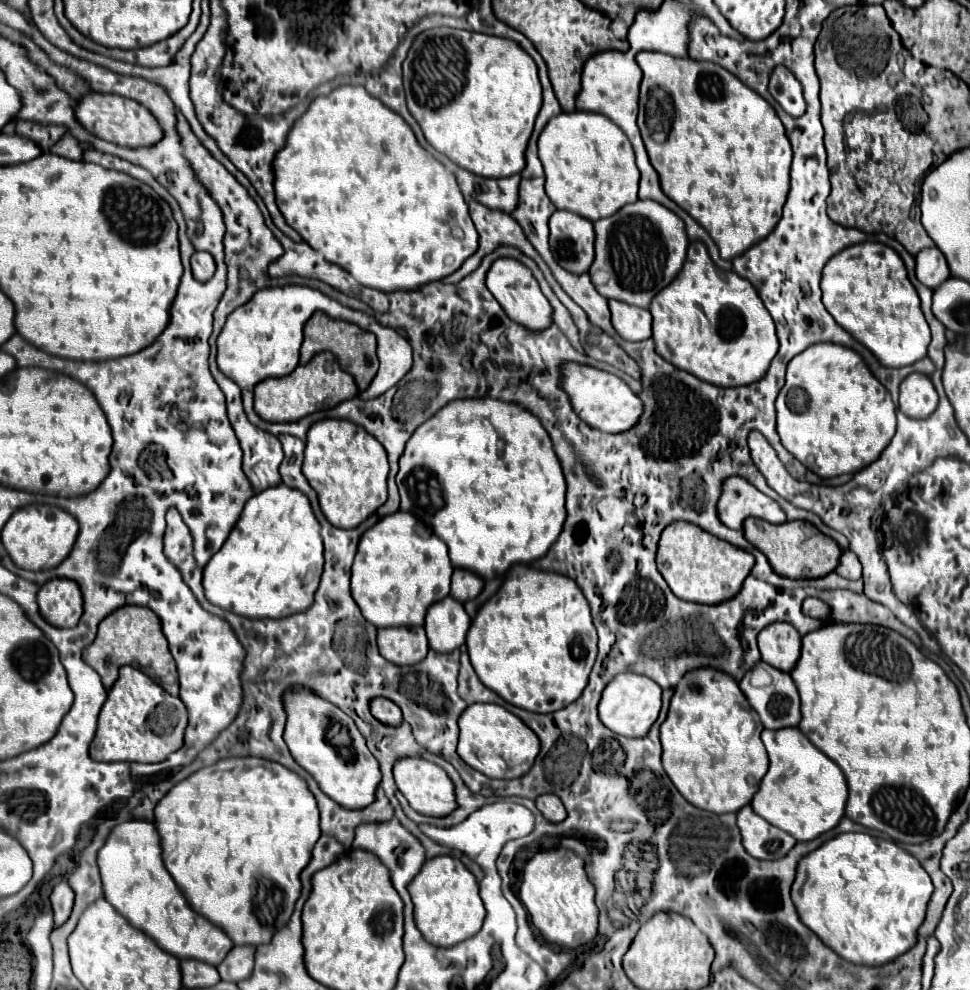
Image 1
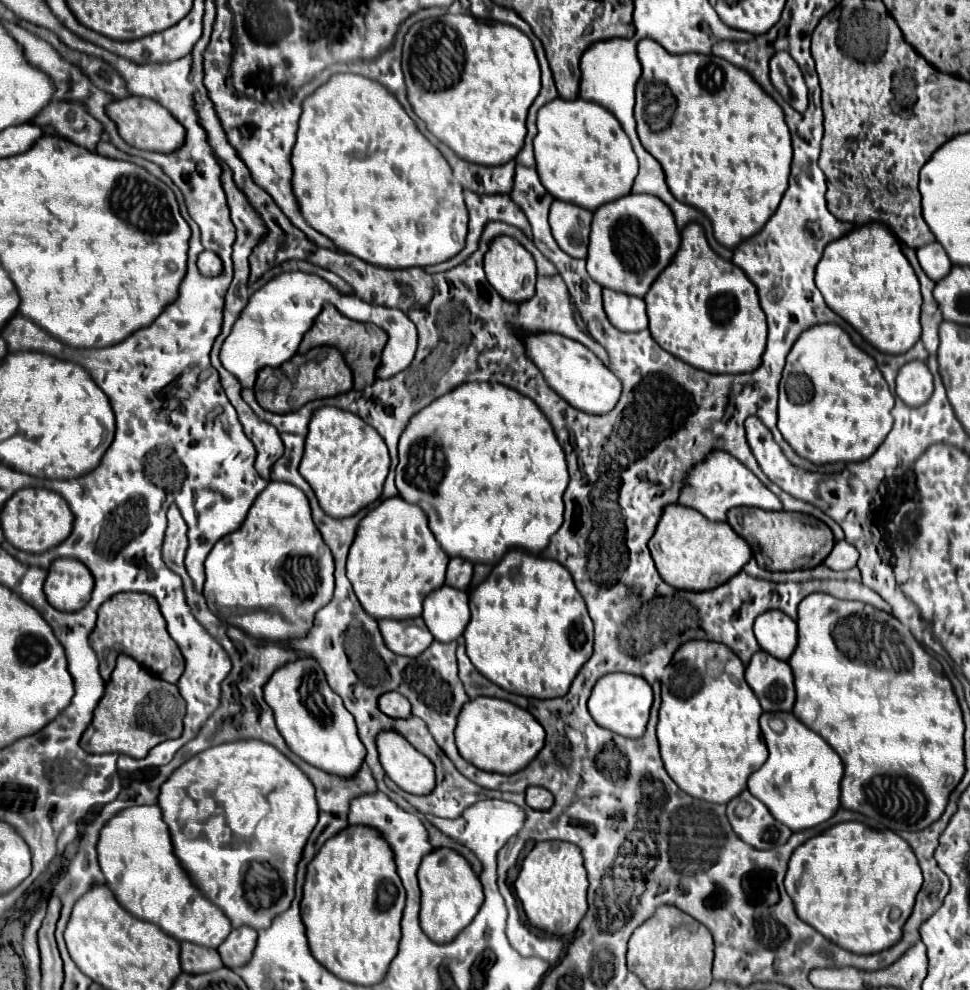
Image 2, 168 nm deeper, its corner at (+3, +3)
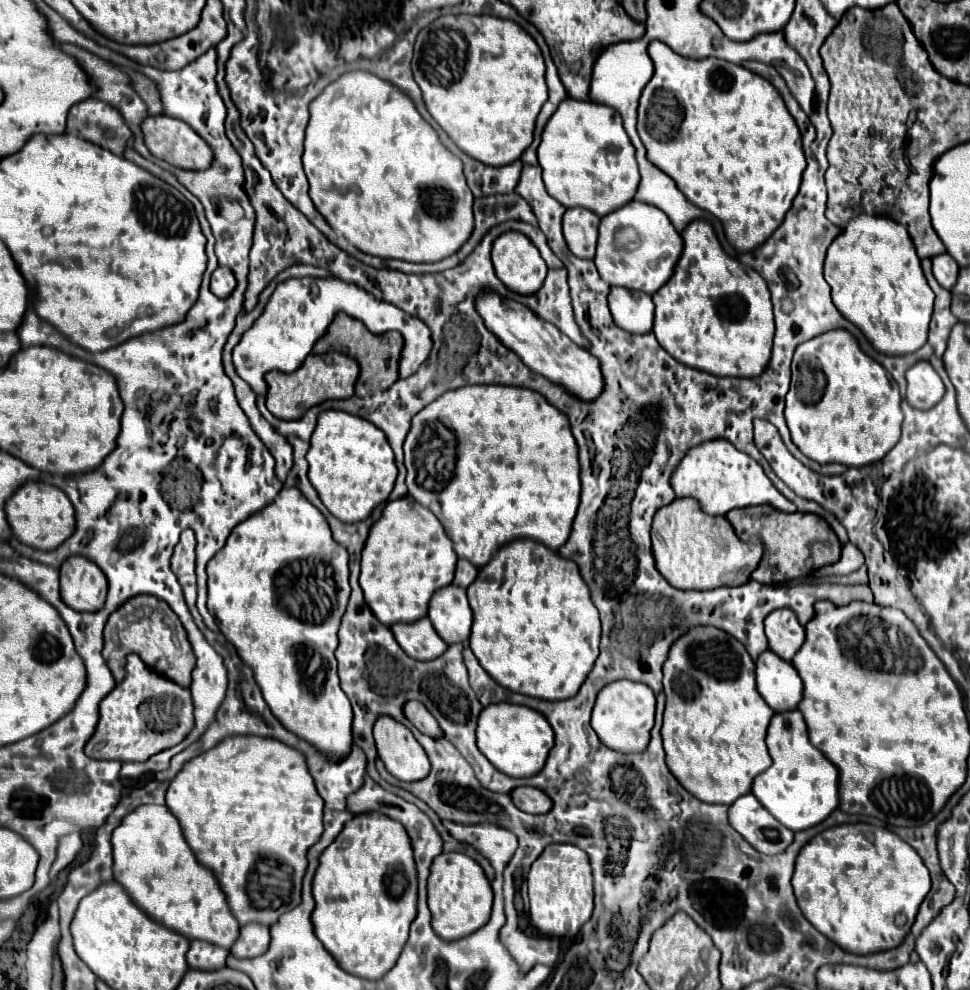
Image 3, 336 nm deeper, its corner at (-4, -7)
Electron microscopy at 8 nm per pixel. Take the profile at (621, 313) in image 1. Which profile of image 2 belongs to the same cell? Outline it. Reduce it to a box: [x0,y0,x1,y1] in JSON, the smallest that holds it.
[603,290,647,332]

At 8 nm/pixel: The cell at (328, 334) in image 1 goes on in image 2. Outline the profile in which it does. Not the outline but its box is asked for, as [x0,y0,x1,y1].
[299,304,387,390]

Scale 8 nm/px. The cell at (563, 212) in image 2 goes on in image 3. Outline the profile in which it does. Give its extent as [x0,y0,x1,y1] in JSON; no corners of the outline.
[564,208,600,258]

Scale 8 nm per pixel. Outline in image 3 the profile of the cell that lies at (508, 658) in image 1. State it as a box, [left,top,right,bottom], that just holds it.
[468,538,600,700]

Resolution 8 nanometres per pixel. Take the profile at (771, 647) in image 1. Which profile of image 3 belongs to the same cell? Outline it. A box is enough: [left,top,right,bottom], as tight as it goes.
[764,608,804,660]

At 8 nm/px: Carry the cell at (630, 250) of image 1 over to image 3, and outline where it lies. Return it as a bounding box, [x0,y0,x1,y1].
[594,200,682,294]

